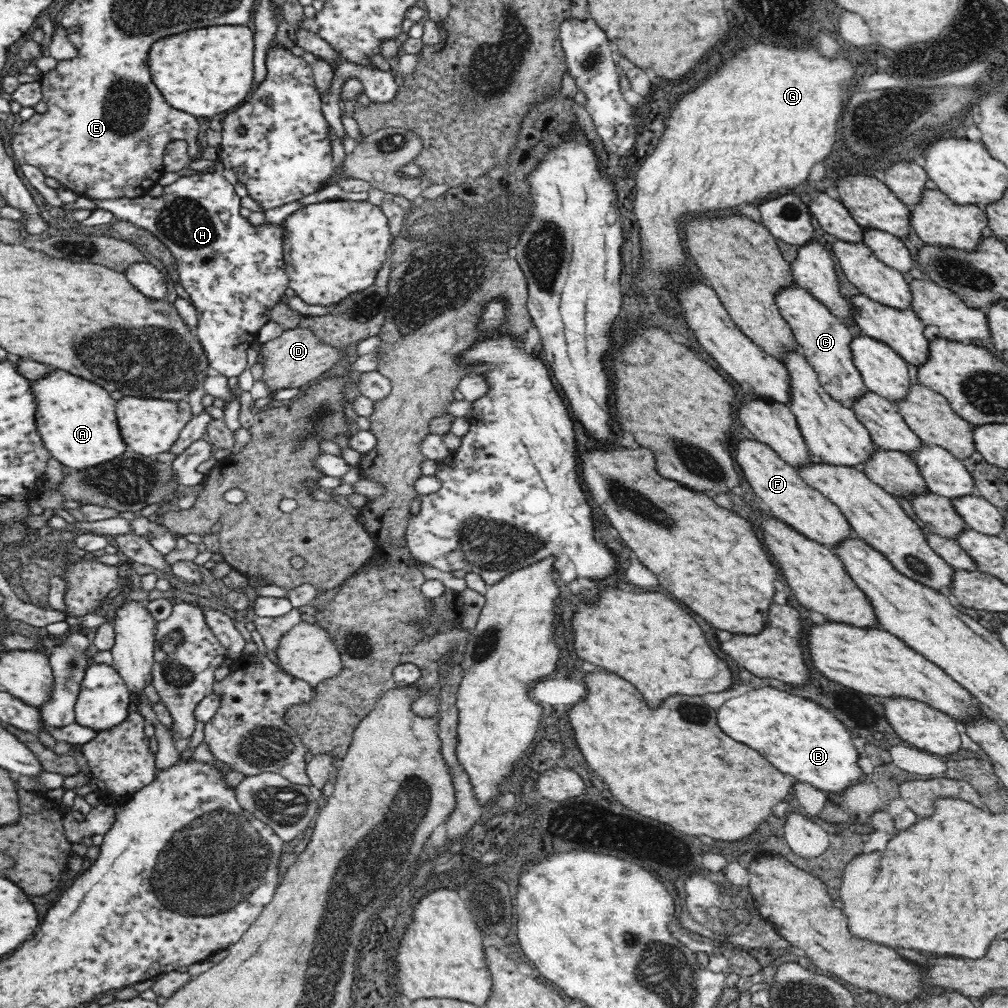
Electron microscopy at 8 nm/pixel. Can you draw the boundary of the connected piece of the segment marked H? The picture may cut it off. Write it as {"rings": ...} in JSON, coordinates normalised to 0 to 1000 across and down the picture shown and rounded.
{"rings":[[[214,159],[212,164],[213,168],[211,171],[195,171],[191,174],[178,175],[176,171],[165,171],[163,172],[157,182],[162,185],[161,194],[157,196],[151,196],[148,193],[139,194],[137,196],[119,196],[117,198],[92,198],[93,202],[97,207],[109,209],[113,212],[113,215],[123,218],[125,220],[130,220],[131,223],[139,225],[146,229],[149,229],[153,235],[156,235],[167,247],[170,248],[172,254],[175,256],[175,261],[177,264],[177,270],[179,271],[179,281],[182,286],[187,290],[189,300],[194,305],[194,311],[196,311],[196,323],[194,323],[193,332],[199,339],[200,344],[202,344],[203,352],[205,353],[207,362],[213,369],[216,369],[224,374],[237,373],[244,362],[246,361],[246,356],[244,355],[244,347],[248,343],[256,339],[257,328],[259,327],[261,321],[268,318],[267,308],[271,307],[275,300],[283,299],[285,296],[283,294],[283,288],[287,285],[287,276],[284,273],[284,263],[282,263],[282,253],[281,253],[281,241],[282,241],[282,225],[279,223],[271,224],[268,222],[260,222],[260,224],[251,224],[248,222],[246,216],[240,216],[238,214],[239,207],[239,196],[236,195],[234,189],[232,189],[232,184],[230,184],[221,174],[221,163]]]}

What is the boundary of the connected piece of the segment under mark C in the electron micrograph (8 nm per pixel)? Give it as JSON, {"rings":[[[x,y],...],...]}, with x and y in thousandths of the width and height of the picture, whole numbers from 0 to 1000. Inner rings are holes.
{"rings":[[[789,280],[769,292],[769,301],[776,315],[784,322],[790,340],[794,342],[794,349],[812,370],[815,385],[823,390],[827,397],[831,397],[839,405],[844,405],[845,400],[861,387],[853,368],[846,360],[843,341],[847,337],[847,332],[841,322]]]}

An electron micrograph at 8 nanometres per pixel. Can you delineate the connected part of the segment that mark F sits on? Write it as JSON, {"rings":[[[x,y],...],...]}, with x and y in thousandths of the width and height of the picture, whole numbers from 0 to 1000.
{"rings":[[[736,435],[730,437],[727,454],[759,506],[800,534],[828,544],[839,533],[849,533],[848,527],[833,505],[812,485],[803,482],[791,469],[790,464],[776,456],[764,442],[754,438]]]}

